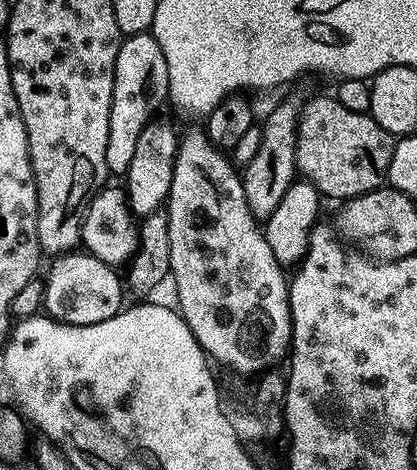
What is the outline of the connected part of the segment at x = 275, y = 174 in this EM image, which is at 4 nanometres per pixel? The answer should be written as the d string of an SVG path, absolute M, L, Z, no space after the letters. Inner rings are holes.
M283 102L270 112L261 126L261 140L255 156L244 165L241 172L243 191L250 212L260 222L268 221L268 218L276 211L277 205L284 198L285 192L294 182L297 167L295 165L295 146L298 134L298 109Z

